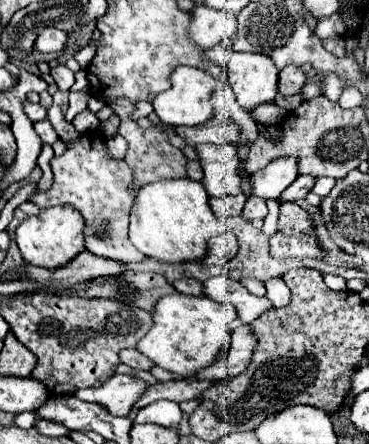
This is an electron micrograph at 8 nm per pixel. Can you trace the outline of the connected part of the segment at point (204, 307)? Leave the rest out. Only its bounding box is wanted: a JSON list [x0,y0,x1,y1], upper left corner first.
[138,295,236,377]

